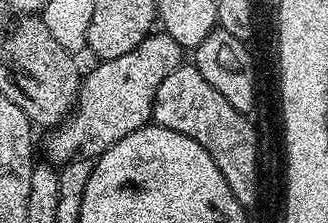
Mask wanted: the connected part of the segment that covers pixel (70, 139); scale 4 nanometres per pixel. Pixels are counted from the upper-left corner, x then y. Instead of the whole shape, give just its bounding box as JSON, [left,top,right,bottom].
[45,30,183,166]

